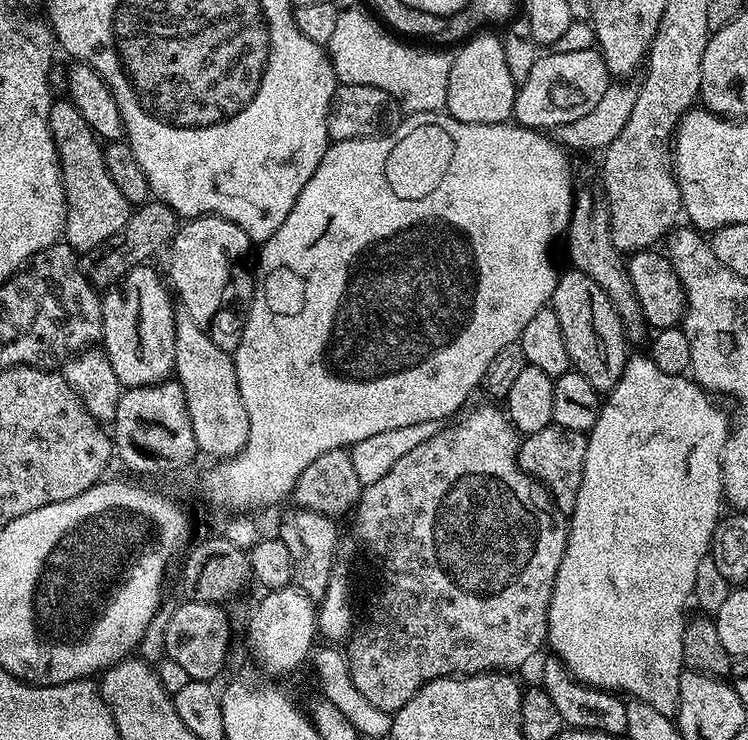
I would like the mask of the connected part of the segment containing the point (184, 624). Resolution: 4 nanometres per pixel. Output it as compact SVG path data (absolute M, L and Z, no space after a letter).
M184 600L174 607L166 629L165 657L178 662L186 670L189 680L215 681L215 676L228 660L228 647L232 644L232 628L228 616L219 603L207 604L201 600Z

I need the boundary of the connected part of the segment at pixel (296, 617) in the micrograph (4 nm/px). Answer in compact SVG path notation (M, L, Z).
M295 586L274 588L265 591L263 595L248 622L248 648L269 677L280 678L283 672L292 672L304 659L304 663L309 659L314 648L312 639L318 636L317 605Z

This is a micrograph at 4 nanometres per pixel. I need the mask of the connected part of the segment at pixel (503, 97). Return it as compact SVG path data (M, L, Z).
M482 35L472 36L455 49L446 88L446 111L467 124L507 124L513 119L518 85L510 78L501 37Z

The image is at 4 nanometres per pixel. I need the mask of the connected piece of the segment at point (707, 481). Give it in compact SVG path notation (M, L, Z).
M651 355L627 357L624 373L618 378L618 382L613 386L611 392L607 393L608 400L599 405L596 413L596 421L591 432L587 433L588 445L586 446L586 458L584 459L584 469L582 470L582 486L578 486L578 502L574 506L574 510L570 514L570 527L568 528L568 541L566 542L566 550L562 554L562 562L558 566L558 574L554 578L554 590L550 598L550 610L548 611L548 639L547 647L553 648L555 659L561 660L563 664L572 671L572 677L582 681L584 684L589 684L592 688L602 688L605 692L614 692L617 694L625 694L629 697L646 702L650 706L654 706L654 710L658 710L658 714L672 718L675 717L678 710L678 694L680 693L680 677L684 675L686 669L684 666L684 655L682 654L682 638L684 637L684 625L686 623L686 615L684 616L684 603L693 599L695 574L698 571L698 564L709 555L712 546L712 535L716 529L716 524L722 519L722 511L720 512L720 504L722 505L722 489L720 487L720 455L728 441L728 433L730 431L730 416L723 412L718 405L715 404L713 397L705 392L695 380L687 375L675 376L674 374L662 374L662 370L658 370L652 364Z

